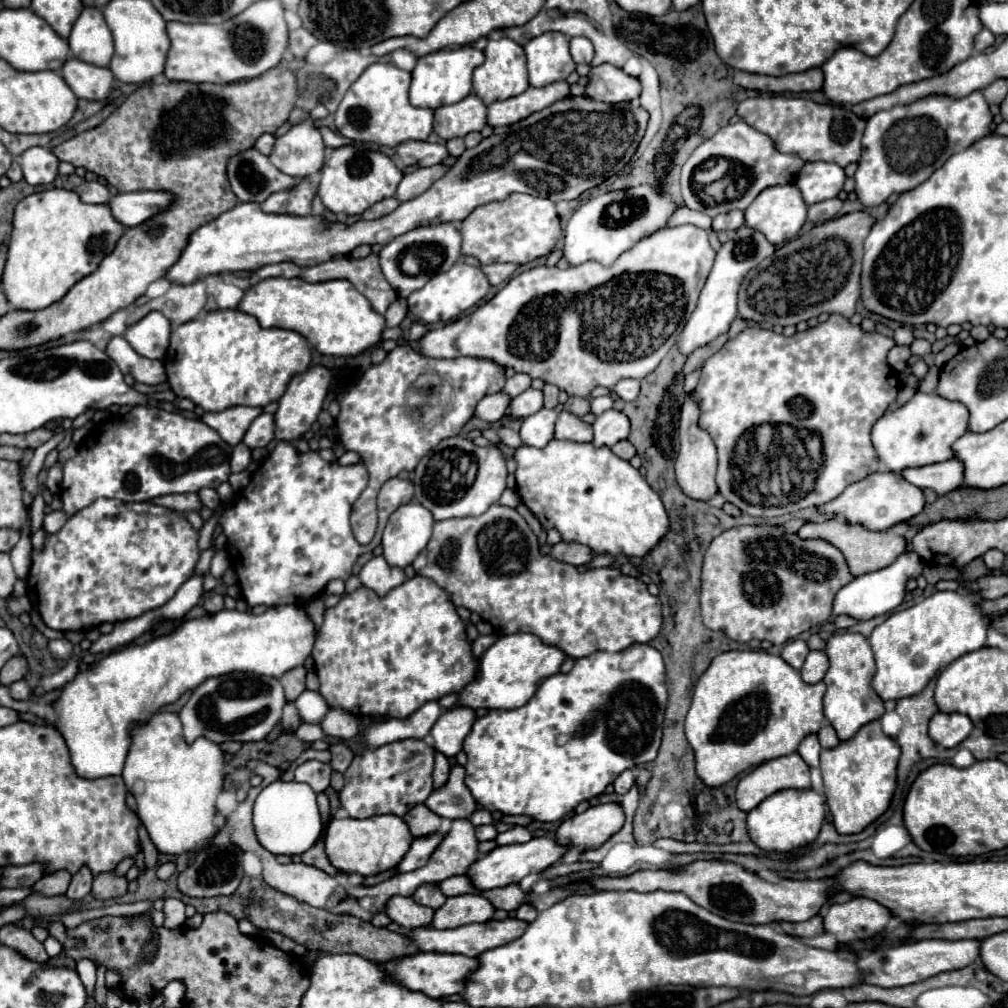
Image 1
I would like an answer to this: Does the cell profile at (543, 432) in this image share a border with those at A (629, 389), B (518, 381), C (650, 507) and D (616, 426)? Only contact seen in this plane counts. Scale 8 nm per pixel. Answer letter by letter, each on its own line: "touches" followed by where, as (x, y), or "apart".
A: apart
B: apart
C: touches (537, 446)
D: apart

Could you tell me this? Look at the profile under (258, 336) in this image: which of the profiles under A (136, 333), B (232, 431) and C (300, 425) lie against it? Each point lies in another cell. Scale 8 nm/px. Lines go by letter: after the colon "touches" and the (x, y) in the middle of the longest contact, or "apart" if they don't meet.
A: touches (168, 345)
B: touches (234, 406)
C: touches (290, 381)

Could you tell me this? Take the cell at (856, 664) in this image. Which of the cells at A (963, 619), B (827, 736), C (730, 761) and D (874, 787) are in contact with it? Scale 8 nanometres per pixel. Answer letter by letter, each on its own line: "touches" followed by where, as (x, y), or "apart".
A: touches (874, 671)
B: touches (834, 728)
C: touches (822, 700)
D: touches (858, 729)

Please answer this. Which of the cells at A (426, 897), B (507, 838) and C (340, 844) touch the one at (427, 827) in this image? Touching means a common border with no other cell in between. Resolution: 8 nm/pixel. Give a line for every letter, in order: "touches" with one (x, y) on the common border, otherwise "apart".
A: apart
B: apart
C: touches (408, 827)

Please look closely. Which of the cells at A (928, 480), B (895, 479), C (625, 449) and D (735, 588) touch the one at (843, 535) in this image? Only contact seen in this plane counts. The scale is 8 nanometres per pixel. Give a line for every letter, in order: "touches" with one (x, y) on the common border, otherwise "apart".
A: apart
B: touches (862, 524)
C: apart
D: touches (830, 544)

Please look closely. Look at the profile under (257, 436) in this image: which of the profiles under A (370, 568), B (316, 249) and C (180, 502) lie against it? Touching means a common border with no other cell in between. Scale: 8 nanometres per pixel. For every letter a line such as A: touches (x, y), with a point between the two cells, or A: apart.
A: apart
B: apart
C: apart

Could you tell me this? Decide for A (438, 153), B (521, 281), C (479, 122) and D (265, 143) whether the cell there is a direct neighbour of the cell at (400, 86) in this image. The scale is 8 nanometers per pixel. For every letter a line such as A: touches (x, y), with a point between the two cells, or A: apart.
A: touches (410, 140)
B: apart
C: touches (432, 120)
D: apart

